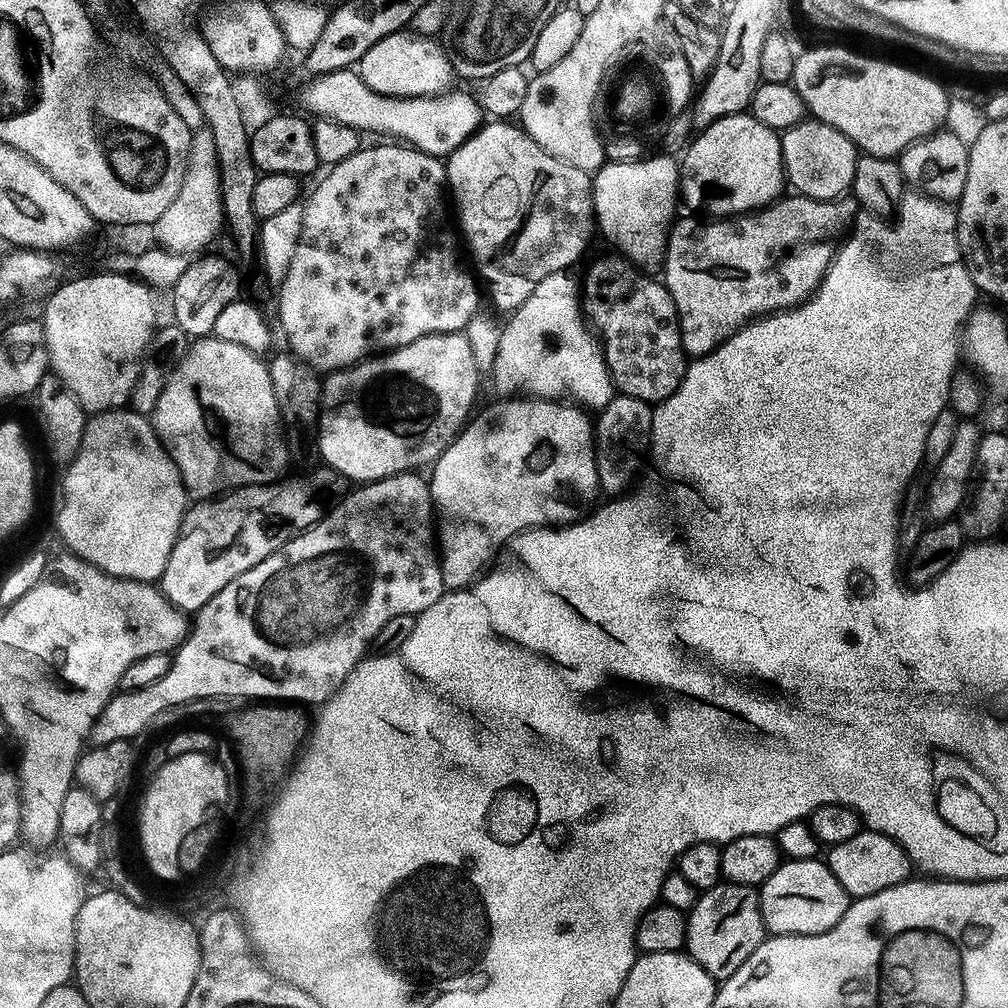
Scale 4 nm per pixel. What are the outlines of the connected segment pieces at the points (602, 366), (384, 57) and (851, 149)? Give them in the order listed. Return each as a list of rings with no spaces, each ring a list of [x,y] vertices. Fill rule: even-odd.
[[[571,271],[555,272],[538,286],[522,302],[522,306],[507,317],[508,325],[503,325],[498,342],[498,358],[494,362],[490,379],[496,383],[500,394],[527,394],[532,398],[547,398],[575,402],[588,410],[605,408],[614,395],[612,375],[604,361],[604,349],[582,311],[582,288],[572,277]]]
[[[403,30],[375,42],[358,63],[360,77],[382,96],[439,96],[453,87],[452,64],[439,43]]]
[[[805,118],[793,128],[783,129],[780,149],[787,183],[797,193],[815,200],[839,200],[851,189],[856,177],[856,143],[834,126],[815,118]]]

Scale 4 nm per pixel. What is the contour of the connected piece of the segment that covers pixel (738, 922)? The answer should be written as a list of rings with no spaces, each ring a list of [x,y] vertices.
[[[729,882],[715,884],[713,888],[701,891],[697,895],[696,903],[687,913],[688,918],[688,942],[686,945],[687,955],[692,957],[706,974],[710,974],[717,982],[723,982],[758,950],[758,946],[766,939],[766,929],[760,913],[760,893],[750,885],[740,885]]]

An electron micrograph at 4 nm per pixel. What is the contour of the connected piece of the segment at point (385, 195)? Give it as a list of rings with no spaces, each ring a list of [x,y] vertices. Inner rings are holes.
[[[396,142],[376,143],[380,144],[374,145],[373,148],[361,147],[359,152],[350,154],[346,162],[333,164],[325,171],[328,173],[321,178],[320,185],[313,190],[308,204],[303,205],[301,232],[294,249],[294,256],[290,260],[290,266],[286,268],[285,276],[278,281],[280,297],[276,300],[276,312],[280,315],[280,328],[288,339],[290,346],[288,348],[293,356],[308,364],[317,374],[342,371],[377,354],[395,352],[397,348],[406,346],[410,342],[418,342],[418,338],[447,332],[464,332],[468,323],[481,311],[482,292],[478,287],[477,277],[469,265],[469,269],[464,265],[464,260],[460,257],[461,241],[454,228],[452,233],[452,228],[448,225],[450,200],[446,195],[448,170],[445,161],[441,157],[431,156],[418,151],[417,148],[401,146]]]

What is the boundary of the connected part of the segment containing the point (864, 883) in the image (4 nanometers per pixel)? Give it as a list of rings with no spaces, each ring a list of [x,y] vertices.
[[[861,830],[856,837],[848,841],[831,845],[827,852],[827,866],[834,874],[834,878],[842,882],[842,890],[846,890],[850,898],[873,896],[878,894],[878,890],[898,886],[903,880],[909,879],[914,872],[912,859],[908,857],[903,846],[881,832]]]

